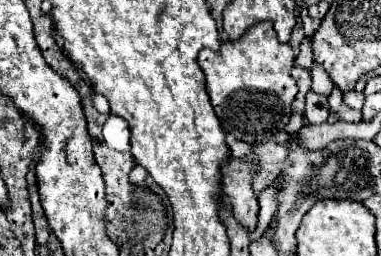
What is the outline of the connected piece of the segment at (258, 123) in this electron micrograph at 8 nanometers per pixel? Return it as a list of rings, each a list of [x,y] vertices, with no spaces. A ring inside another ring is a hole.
[[[270,21],[252,25],[244,37],[224,41],[220,51],[202,49],[198,65],[206,75],[206,91],[216,117],[226,133],[250,145],[266,143],[290,119],[290,105],[298,93],[290,71],[294,67],[294,51],[288,43],[280,43]]]

